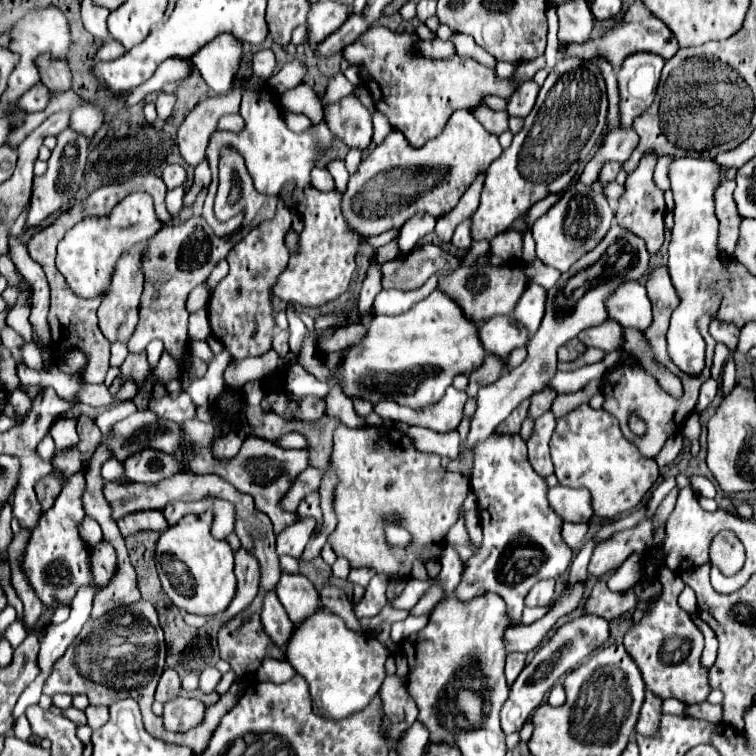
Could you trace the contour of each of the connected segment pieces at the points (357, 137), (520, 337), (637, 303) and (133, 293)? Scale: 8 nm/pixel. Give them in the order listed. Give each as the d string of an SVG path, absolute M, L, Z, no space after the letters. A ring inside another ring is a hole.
M355 94L341 98L339 102L323 108L325 124L329 130L343 140L349 148L365 150L373 134L373 108L367 108Z
M493 316L477 324L477 334L483 348L489 354L497 354L501 358L507 358L511 350L525 346L529 340L527 330L523 326L519 328L511 316Z
M629 280L619 284L617 292L605 300L605 308L611 320L617 320L621 326L631 326L643 330L651 324L651 302L643 284Z
M137 244L137 248L131 248L125 252L119 262L115 264L115 272L111 276L109 292L105 292L101 306L99 306L99 328L103 336L109 342L127 342L135 324L137 324L137 310L139 310L139 298L141 298L141 288L143 288L143 272L141 272L141 260L143 260L145 244Z

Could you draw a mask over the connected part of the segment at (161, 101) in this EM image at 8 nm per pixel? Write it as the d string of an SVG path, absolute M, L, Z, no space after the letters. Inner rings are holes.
M161 92L155 100L155 108L157 108L157 118L159 120L167 120L171 116L171 110L175 106L175 96Z

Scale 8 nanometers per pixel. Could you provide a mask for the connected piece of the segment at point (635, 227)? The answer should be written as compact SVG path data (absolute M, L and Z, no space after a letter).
M645 154L639 168L627 176L625 182L625 194L619 198L619 210L617 210L617 222L631 230L633 234L637 234L639 238L645 240L647 248L651 254L655 254L661 244L663 244L663 236L665 236L665 226L663 226L663 216L665 216L665 200L663 200L663 192L657 190L657 186L653 184L653 168L655 168L655 154Z

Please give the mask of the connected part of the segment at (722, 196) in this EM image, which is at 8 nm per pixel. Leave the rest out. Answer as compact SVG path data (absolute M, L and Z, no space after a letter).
M737 168L729 169L725 174L723 184L717 186L715 192L715 212L717 212L717 220L719 220L719 248L725 254L733 254L737 238L739 238L739 214L733 202L733 190L735 190L735 176Z

